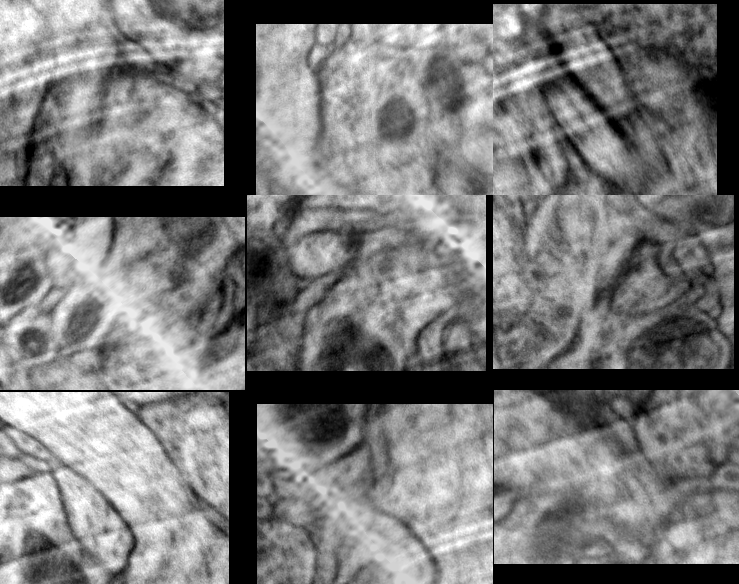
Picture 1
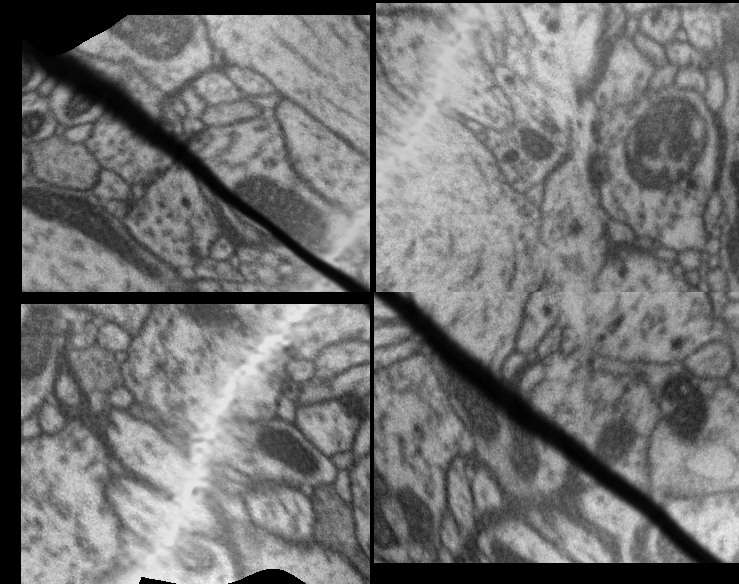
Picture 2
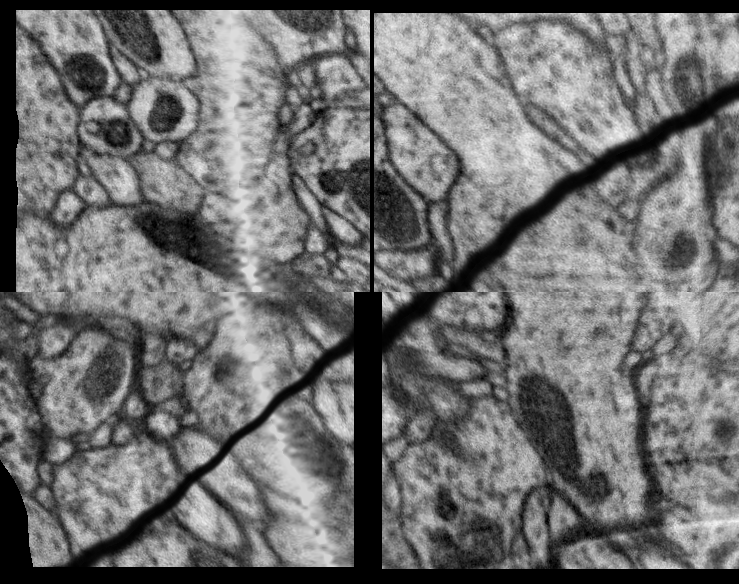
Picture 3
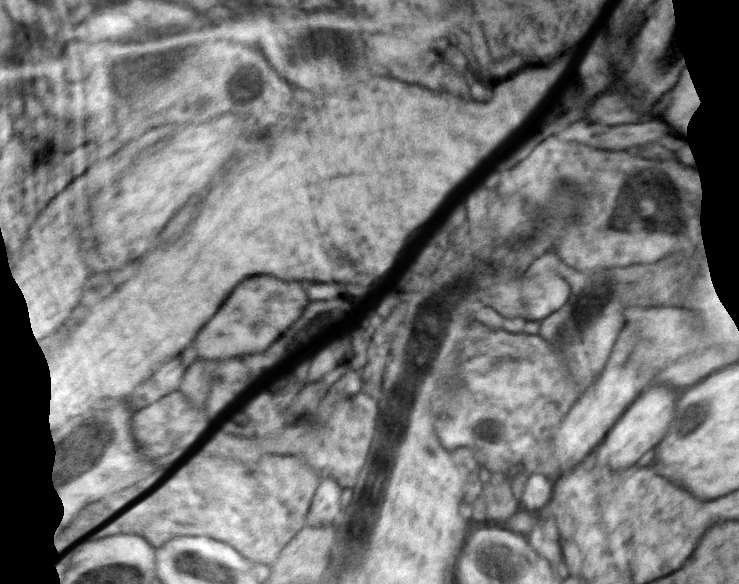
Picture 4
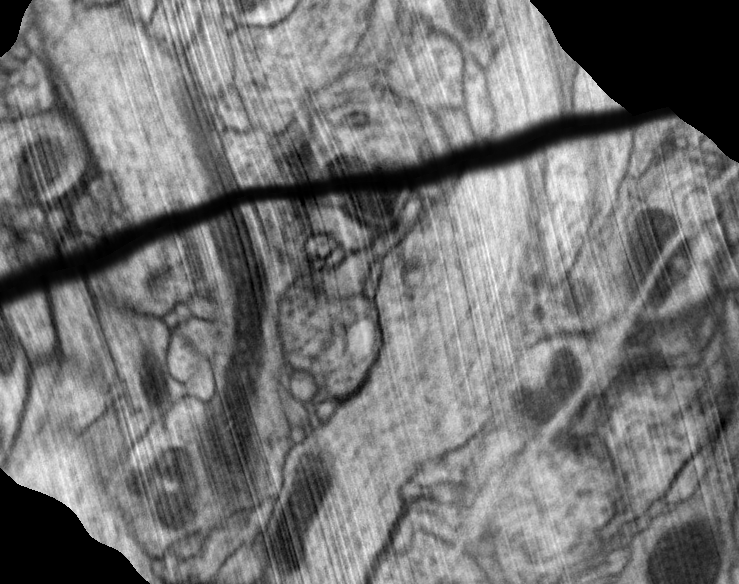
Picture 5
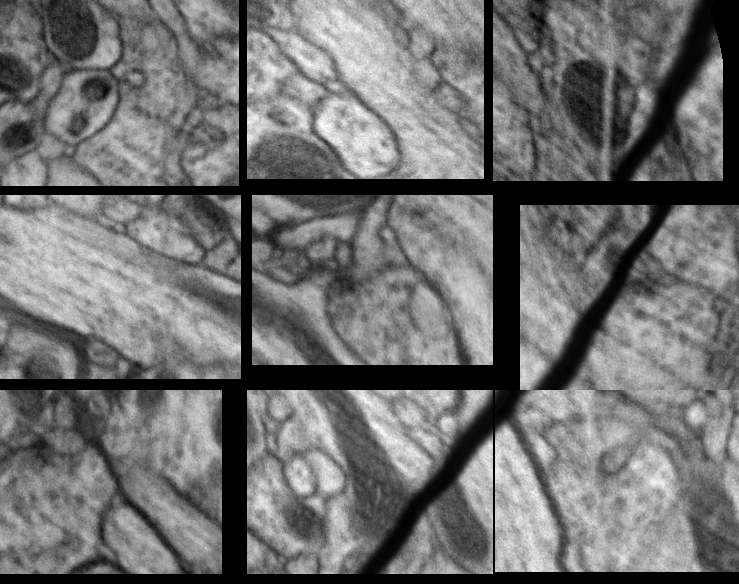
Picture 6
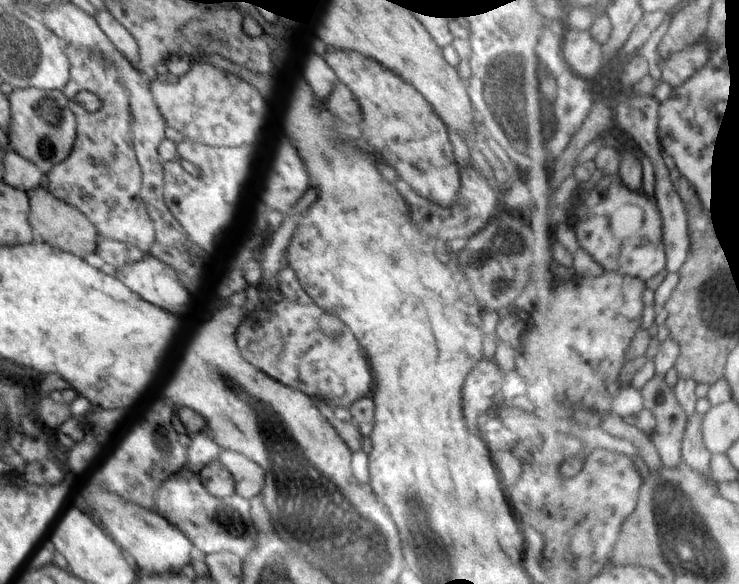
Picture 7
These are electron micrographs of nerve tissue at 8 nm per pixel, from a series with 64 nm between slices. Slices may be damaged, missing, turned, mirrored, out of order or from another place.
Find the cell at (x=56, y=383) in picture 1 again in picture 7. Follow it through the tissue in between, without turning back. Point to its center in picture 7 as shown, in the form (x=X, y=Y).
(x=60, y=225)

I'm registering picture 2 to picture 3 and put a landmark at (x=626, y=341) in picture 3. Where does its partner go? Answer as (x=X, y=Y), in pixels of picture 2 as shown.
(x=507, y=339)

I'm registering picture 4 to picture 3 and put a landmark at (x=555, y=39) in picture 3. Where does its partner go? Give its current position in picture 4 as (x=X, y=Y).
(x=89, y=221)

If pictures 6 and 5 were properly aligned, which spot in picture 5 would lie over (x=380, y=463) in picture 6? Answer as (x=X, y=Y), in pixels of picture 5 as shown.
(x=247, y=406)

